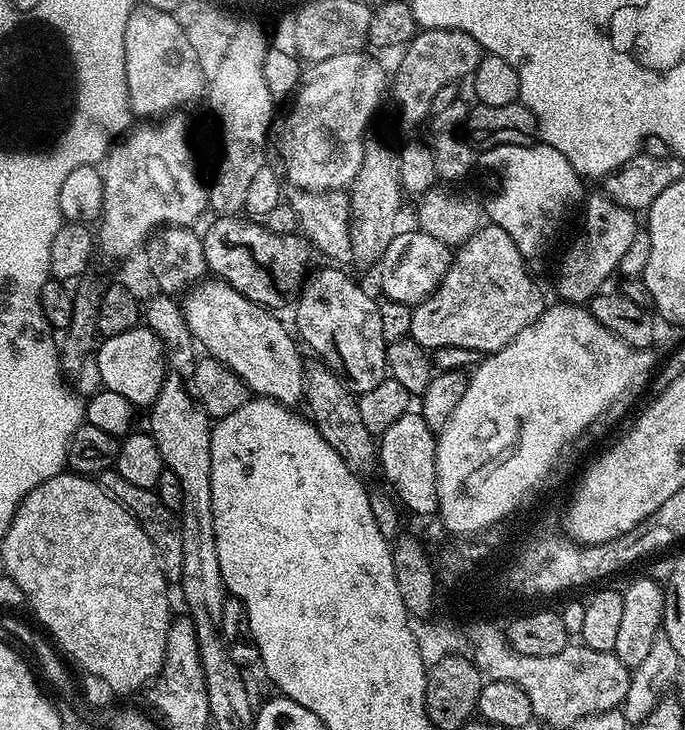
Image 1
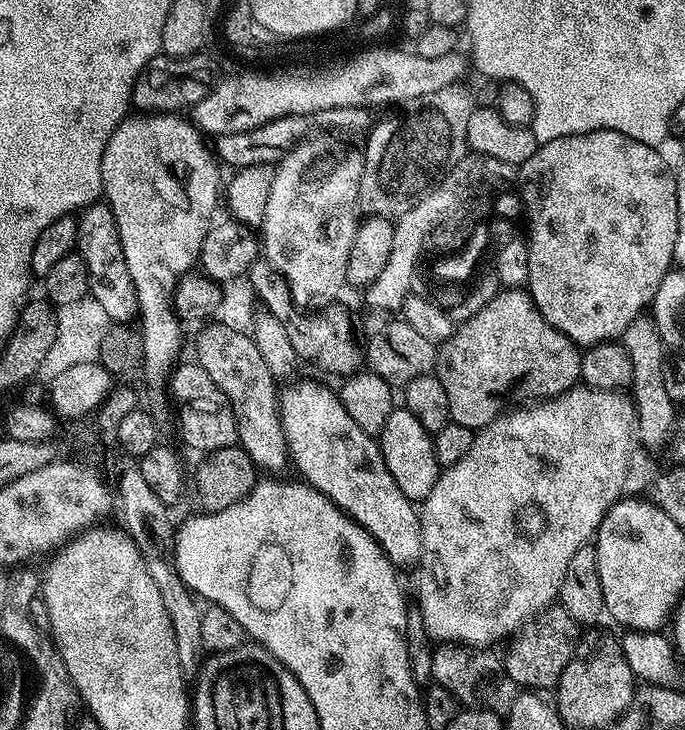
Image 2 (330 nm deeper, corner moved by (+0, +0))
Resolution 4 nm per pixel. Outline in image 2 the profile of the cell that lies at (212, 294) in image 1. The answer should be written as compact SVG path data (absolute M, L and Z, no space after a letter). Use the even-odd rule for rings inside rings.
M296 380L285 388L283 385L278 392L278 409L291 467L296 467L301 472L299 475L303 483L326 494L330 502L334 502L349 517L359 522L372 535L374 542L378 542L382 551L392 559L393 564L415 565L422 550L420 518L417 509L412 509L415 508L413 501L404 497L402 490L398 490L398 482L394 482L390 470L386 470L377 437L363 432L354 423L354 418L346 414L346 406L342 406L339 395L316 380Z

